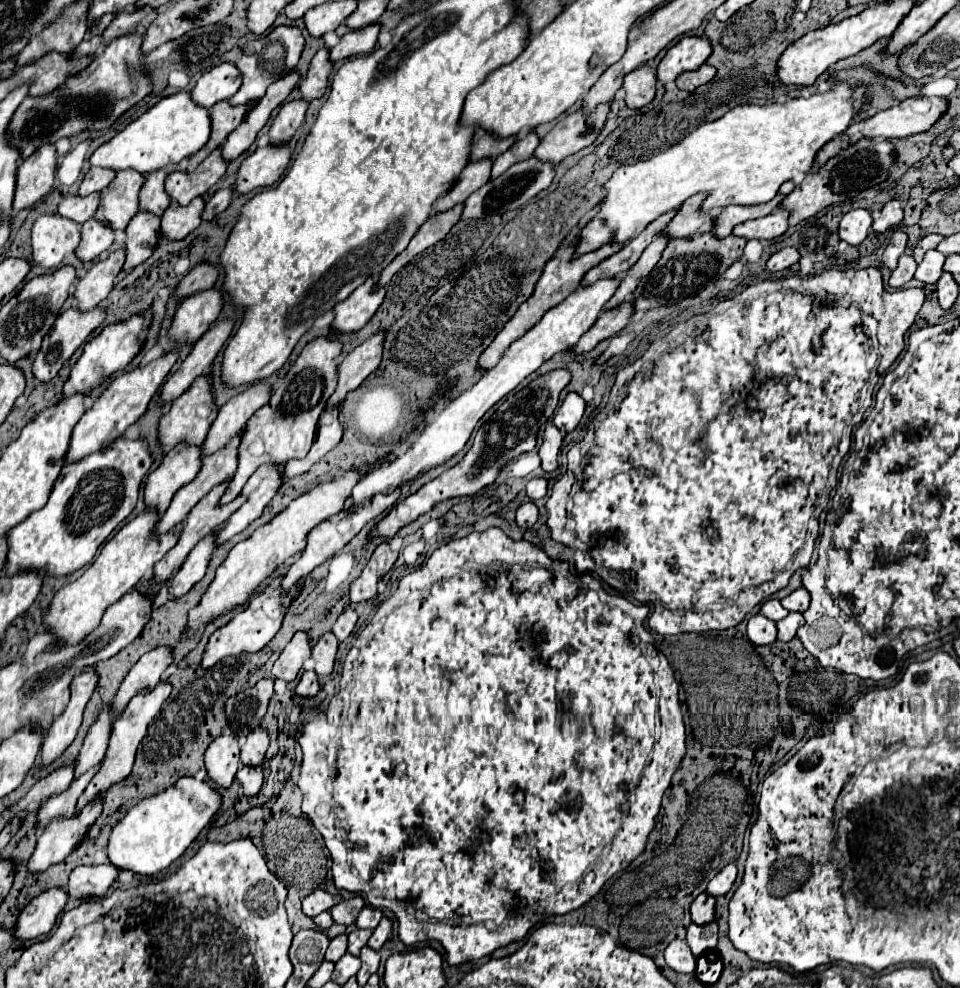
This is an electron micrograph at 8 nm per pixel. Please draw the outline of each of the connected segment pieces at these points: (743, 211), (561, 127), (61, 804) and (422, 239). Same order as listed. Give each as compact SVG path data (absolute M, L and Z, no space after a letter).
M786 181L786 183L780 187L778 195L776 195L772 201L768 201L768 203L746 205L746 207L734 207L734 205L724 207L722 213L718 215L718 223L716 223L716 227L714 227L714 237L718 237L718 239L728 237L738 223L744 223L744 221L750 221L750 219L760 219L760 217L770 215L770 213L782 203L782 199L784 199L792 189L794 189L794 181Z
M612 101L598 105L596 111L590 115L582 113L582 109L564 113L550 129L550 133L540 141L534 155L542 161L552 161L554 165L558 165L564 157L592 145L604 129L610 107Z
M94 765L90 771L86 771L86 773L80 775L78 779L74 779L72 785L70 785L66 791L62 791L62 793L58 793L58 795L52 795L52 797L40 807L38 819L40 819L42 827L44 827L46 823L50 823L50 819L54 819L54 817L70 817L70 815L74 815L78 797L82 795L82 791L86 789L86 785L90 783L90 779L96 775L98 769L100 769L100 765Z
M458 203L458 205L454 205L454 207L448 209L448 211L434 213L434 215L420 227L420 231L412 237L410 245L382 271L380 285L386 285L386 283L394 277L394 273L398 273L414 255L418 255L418 253L422 253L424 249L432 247L434 243L442 241L442 239L448 235L448 231L460 221L462 209L464 209L464 203Z

